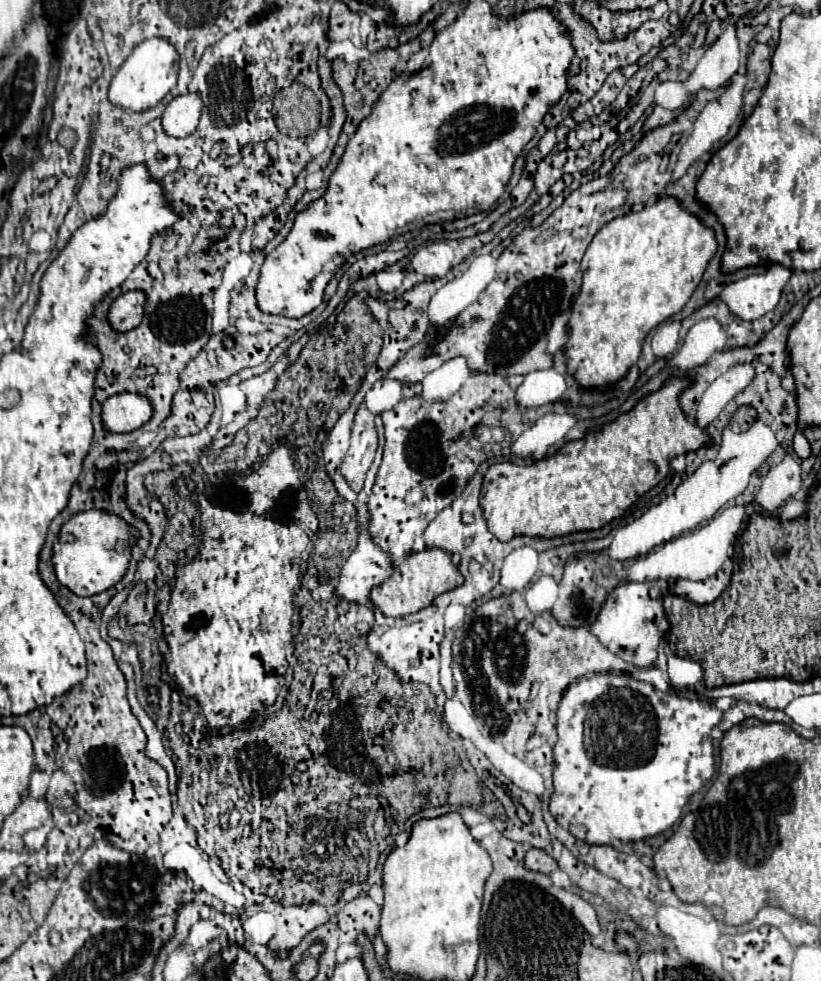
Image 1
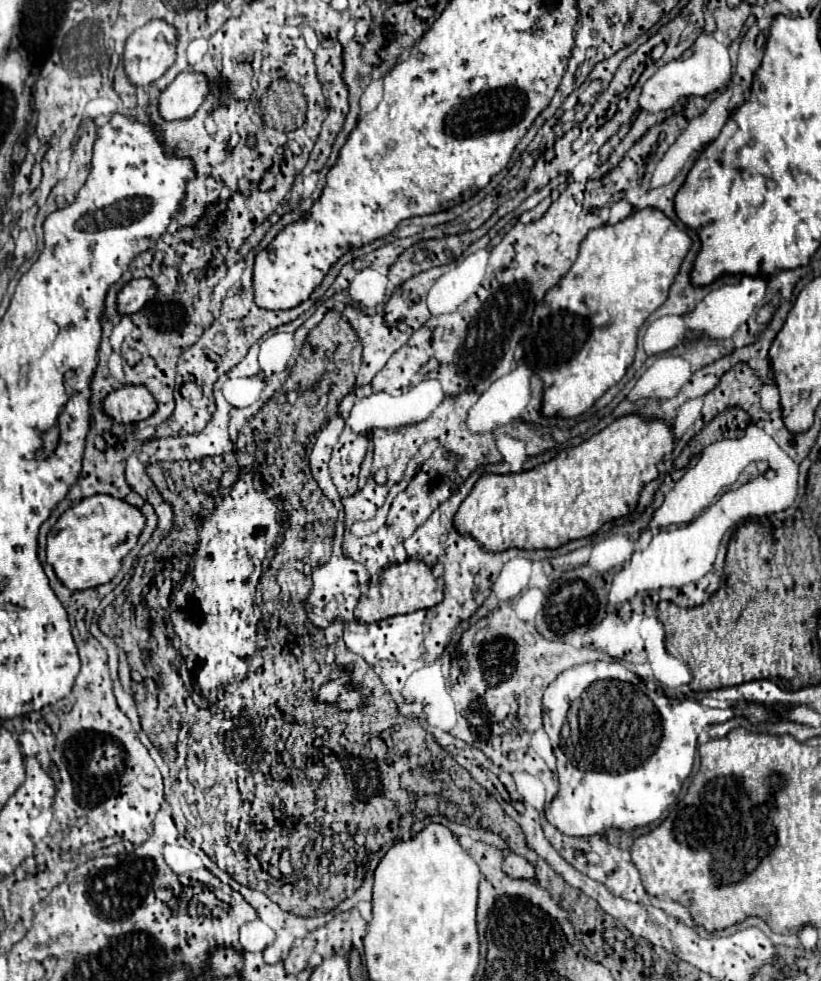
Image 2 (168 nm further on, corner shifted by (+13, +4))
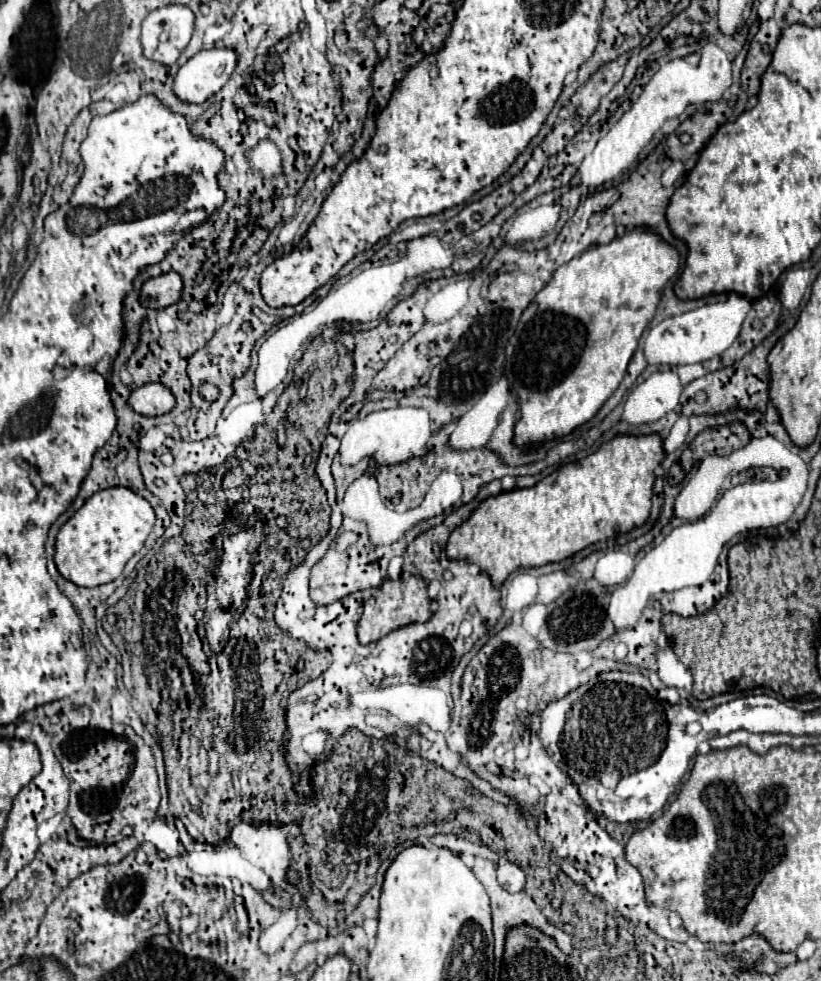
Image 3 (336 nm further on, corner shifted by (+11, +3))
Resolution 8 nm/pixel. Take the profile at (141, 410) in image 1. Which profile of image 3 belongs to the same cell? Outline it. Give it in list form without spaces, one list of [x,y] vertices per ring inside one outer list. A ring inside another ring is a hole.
[[[159,382],[143,384],[131,392],[129,406],[141,416],[161,416],[175,406],[175,398]]]

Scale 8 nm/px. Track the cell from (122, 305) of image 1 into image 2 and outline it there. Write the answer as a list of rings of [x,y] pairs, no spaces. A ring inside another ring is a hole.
[[[133,279],[129,281],[119,297],[117,297],[117,309],[119,313],[123,315],[129,315],[129,313],[137,313],[139,309],[145,307],[147,301],[151,301],[157,293],[157,285],[153,279]]]

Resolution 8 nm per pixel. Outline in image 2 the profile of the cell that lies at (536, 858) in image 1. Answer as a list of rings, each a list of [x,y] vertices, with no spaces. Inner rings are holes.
[[[509,853],[503,861],[503,871],[513,877],[513,879],[533,879],[535,877],[535,869],[533,865],[521,857],[521,855],[515,855],[515,853]]]

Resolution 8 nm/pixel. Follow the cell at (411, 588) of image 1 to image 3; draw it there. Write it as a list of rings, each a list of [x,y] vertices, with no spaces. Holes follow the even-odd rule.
[[[407,576],[407,578],[399,578],[399,580],[385,580],[375,590],[375,594],[365,602],[363,616],[357,622],[359,642],[367,644],[367,642],[373,642],[373,640],[379,640],[381,636],[389,634],[391,630],[395,630],[399,626],[429,620],[433,616],[431,602],[433,600],[427,594],[427,582],[421,576]]]

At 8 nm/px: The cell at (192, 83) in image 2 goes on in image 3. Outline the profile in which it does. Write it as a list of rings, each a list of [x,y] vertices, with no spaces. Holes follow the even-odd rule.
[[[201,50],[189,58],[177,72],[173,92],[181,102],[203,104],[217,94],[229,80],[237,62],[233,50]]]

